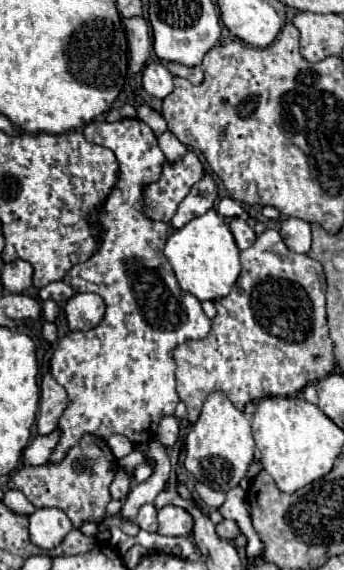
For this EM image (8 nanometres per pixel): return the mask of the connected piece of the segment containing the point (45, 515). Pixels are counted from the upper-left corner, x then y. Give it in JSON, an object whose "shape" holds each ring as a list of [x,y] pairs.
{"shape":[[[36,509],[30,515],[30,541],[42,549],[54,549],[74,529],[62,509]]]}

